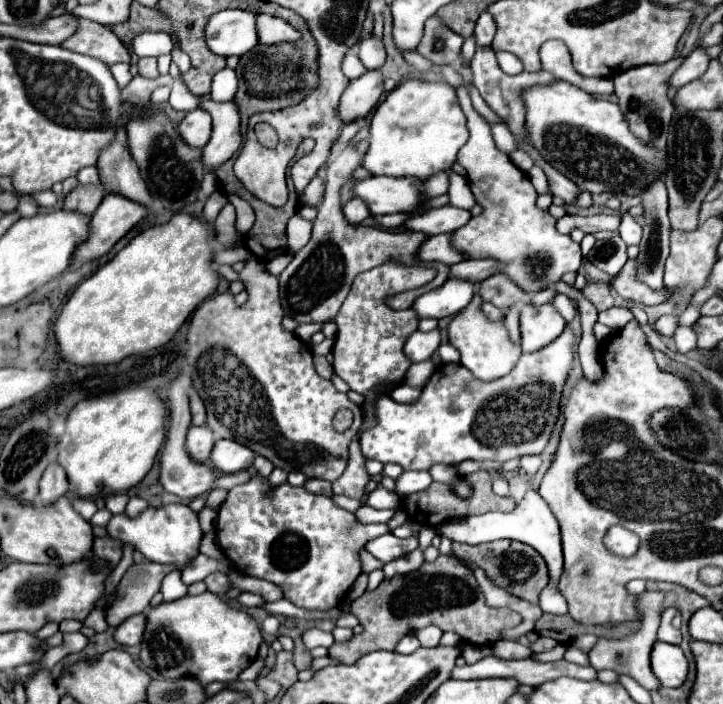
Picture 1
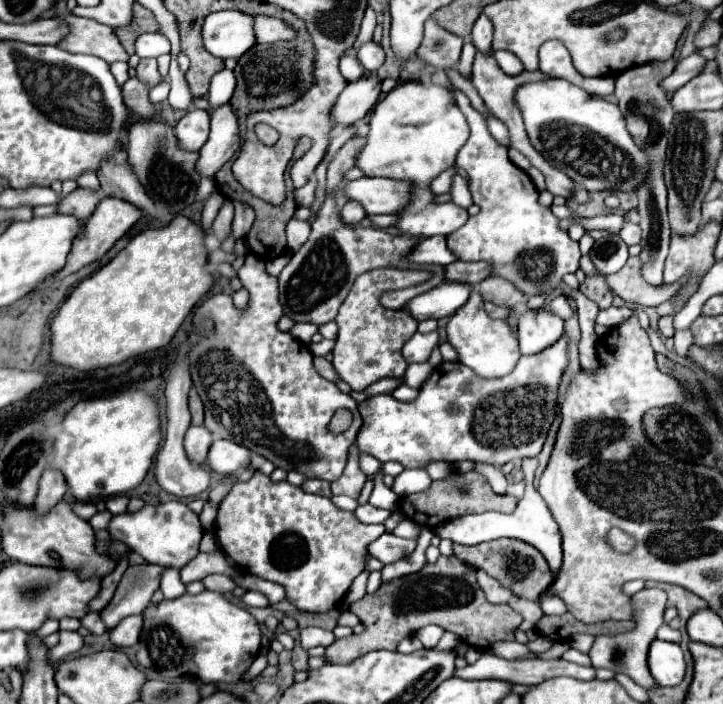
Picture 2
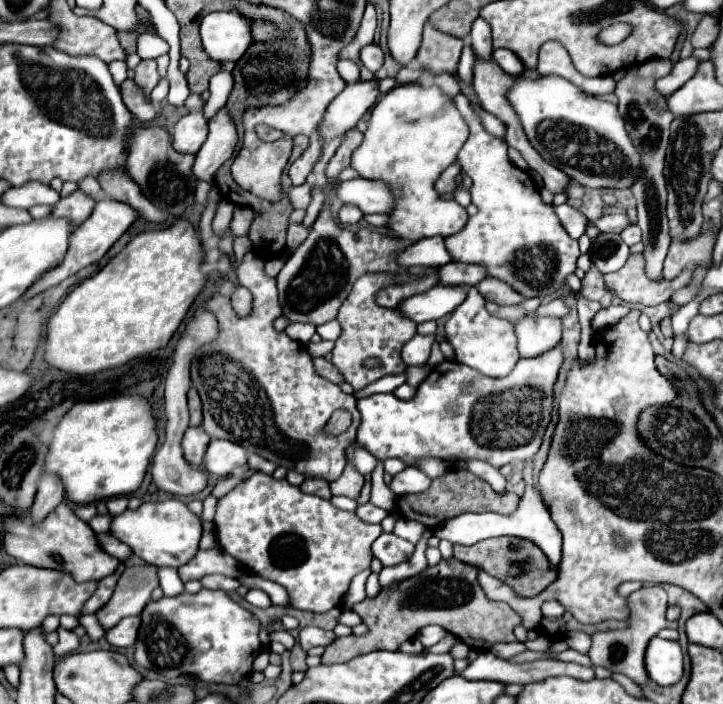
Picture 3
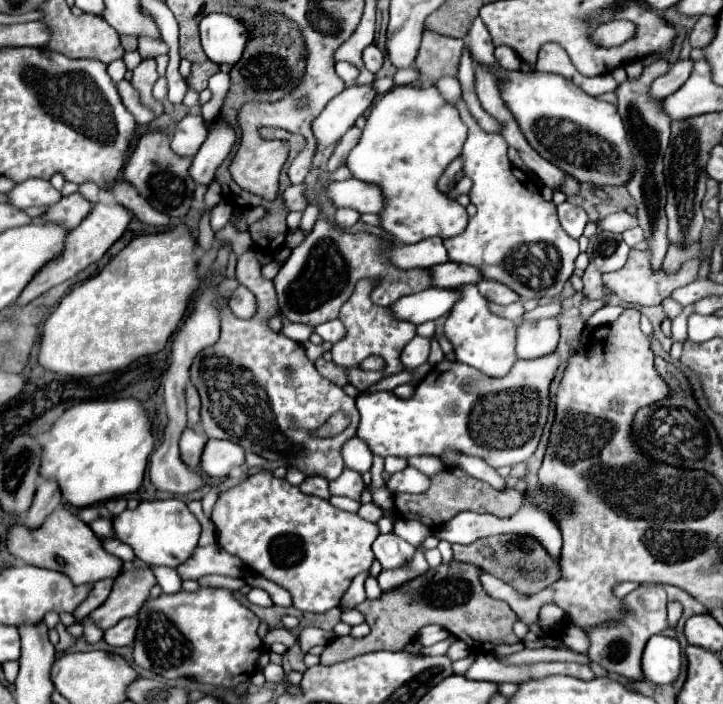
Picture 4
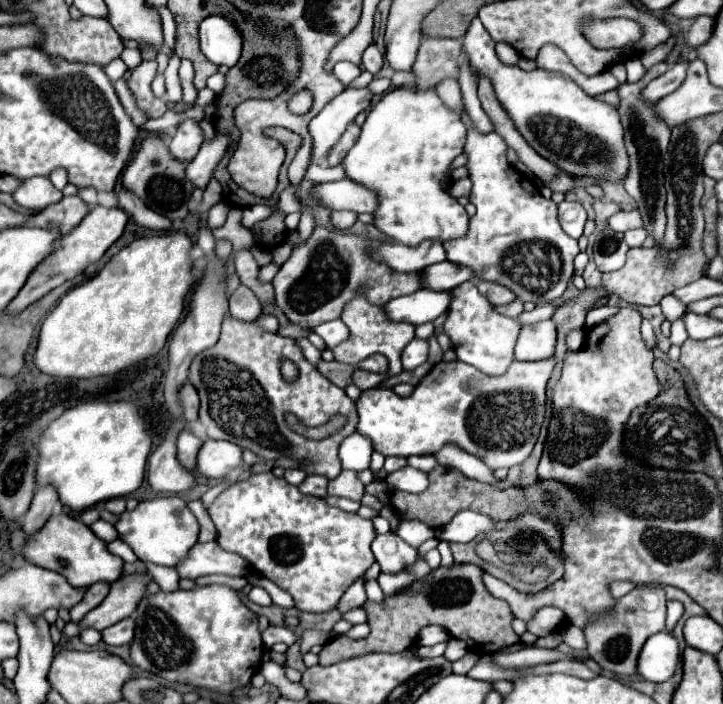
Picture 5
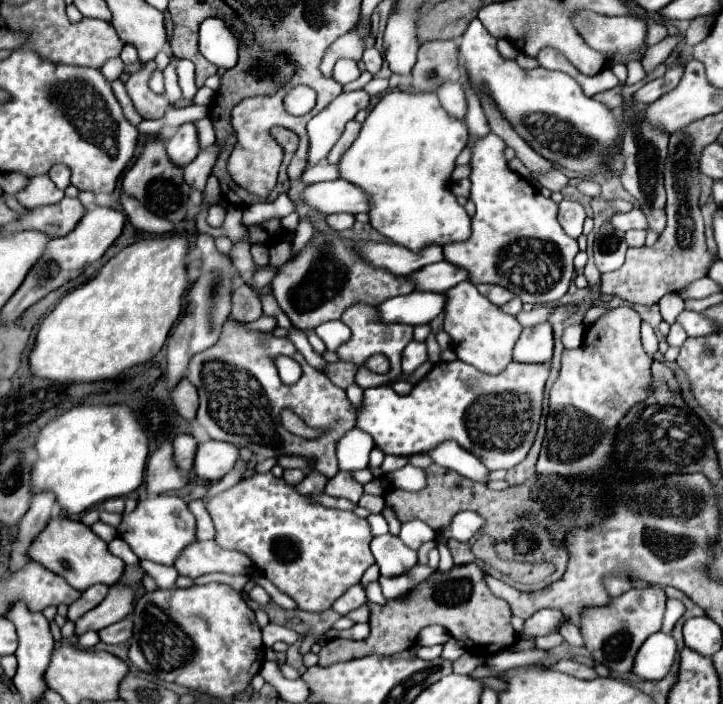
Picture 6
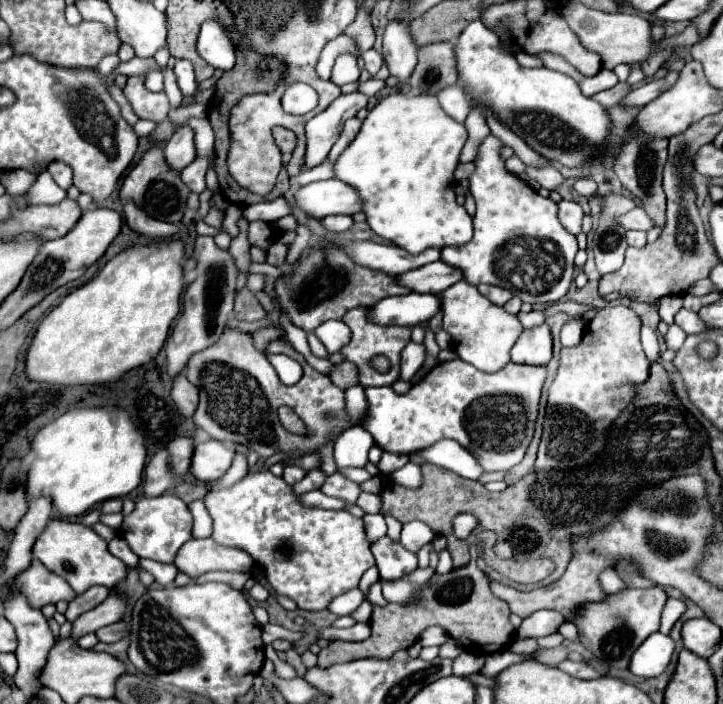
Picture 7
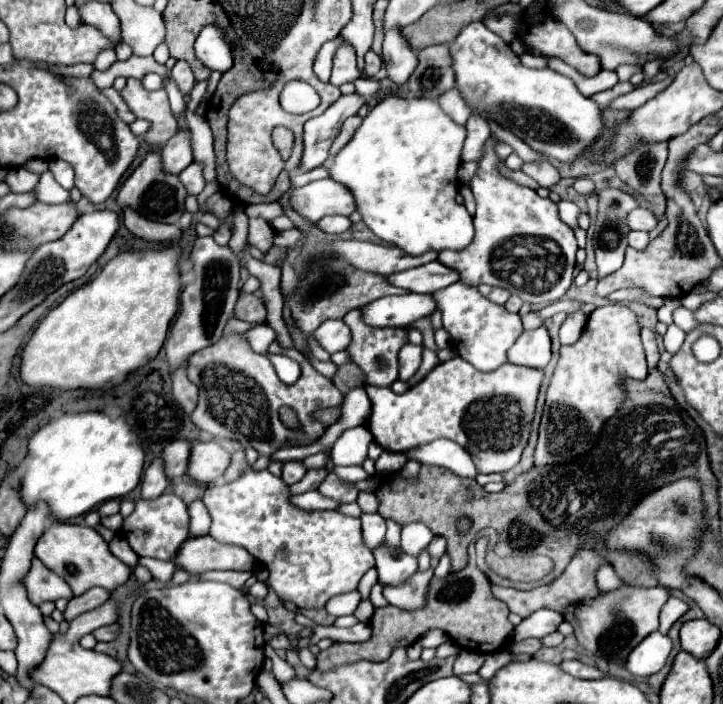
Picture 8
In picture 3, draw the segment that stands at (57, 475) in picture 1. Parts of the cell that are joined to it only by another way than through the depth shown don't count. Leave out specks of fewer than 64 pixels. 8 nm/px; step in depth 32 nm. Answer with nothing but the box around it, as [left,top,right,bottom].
[28,474,64,524]

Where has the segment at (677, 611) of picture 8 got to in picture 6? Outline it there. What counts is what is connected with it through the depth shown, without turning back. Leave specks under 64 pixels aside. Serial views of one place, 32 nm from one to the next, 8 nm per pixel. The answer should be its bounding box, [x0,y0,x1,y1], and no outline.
[662,600,684,634]

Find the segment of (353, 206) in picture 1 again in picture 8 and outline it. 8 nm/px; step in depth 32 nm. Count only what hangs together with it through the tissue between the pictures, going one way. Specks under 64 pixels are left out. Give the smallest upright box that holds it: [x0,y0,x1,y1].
[316,216,350,234]

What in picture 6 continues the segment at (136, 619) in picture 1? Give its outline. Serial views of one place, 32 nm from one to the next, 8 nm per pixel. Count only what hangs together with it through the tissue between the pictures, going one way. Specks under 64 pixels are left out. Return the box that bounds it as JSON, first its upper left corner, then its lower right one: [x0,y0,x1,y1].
[98,618,132,644]

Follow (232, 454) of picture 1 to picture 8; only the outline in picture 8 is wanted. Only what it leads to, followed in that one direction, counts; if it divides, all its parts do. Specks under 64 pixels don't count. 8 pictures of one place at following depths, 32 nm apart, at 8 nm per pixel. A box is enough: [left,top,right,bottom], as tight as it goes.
[186,440,232,484]

